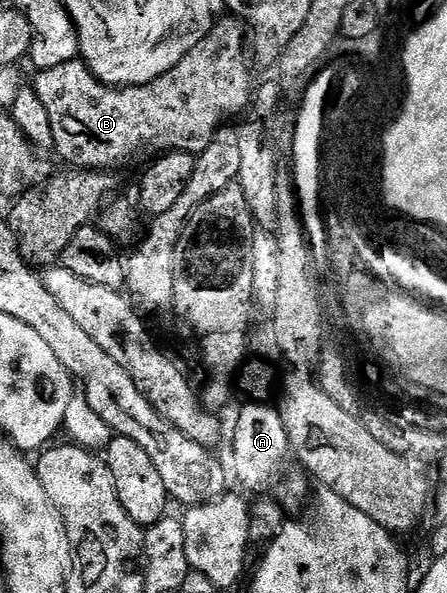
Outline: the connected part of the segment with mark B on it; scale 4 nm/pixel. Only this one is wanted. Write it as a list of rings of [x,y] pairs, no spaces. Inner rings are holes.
[[[229,19],[233,21],[218,20],[214,24],[213,29],[204,41],[200,41],[198,45],[184,57],[178,65],[171,67],[171,71],[167,71],[159,79],[155,79],[146,85],[127,85],[118,87],[115,85],[105,85],[101,80],[91,72],[89,66],[80,59],[71,62],[62,63],[57,67],[40,70],[36,74],[38,76],[31,81],[31,88],[39,95],[39,99],[43,99],[43,105],[47,107],[47,116],[51,119],[51,135],[53,136],[53,149],[65,161],[70,161],[70,166],[79,169],[88,169],[90,171],[117,171],[120,165],[129,165],[136,157],[141,157],[144,153],[153,153],[152,155],[160,155],[178,149],[184,153],[194,155],[201,154],[205,148],[211,143],[213,136],[216,135],[218,129],[226,124],[227,119],[232,113],[241,113],[255,97],[255,84],[253,85],[253,77],[249,74],[249,61],[245,58],[245,49],[247,53],[247,29],[240,20]]]

